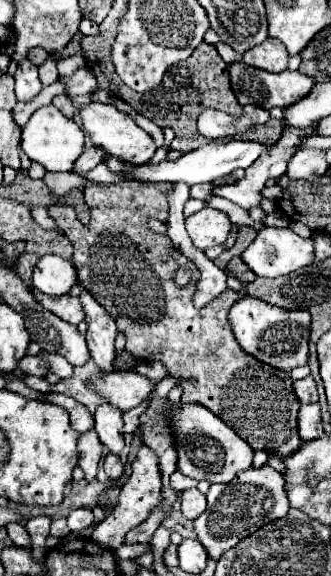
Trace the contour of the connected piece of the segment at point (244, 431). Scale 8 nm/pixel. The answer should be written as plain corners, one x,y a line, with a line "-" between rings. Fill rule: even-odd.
123,181
123,183
99,183
99,185
87,185
83,189
85,203
91,209
91,223
85,227
75,219
73,207
67,205
51,205
49,217
57,223
57,229
61,229
67,239
75,247
73,265
79,271
81,285
95,297
99,305
109,311
109,315
115,319
117,329
125,333
127,337
127,351
143,361
161,361
171,377
183,379
179,385
183,389
183,403
199,403
213,411
219,419
223,419
241,439
245,439
253,449
265,449
269,453
289,455
295,453
301,445
301,439
297,435
297,411
299,403
293,395
291,377
285,371
273,369
269,365
263,365
261,361
253,359
249,353
245,353
233,335
231,323
229,323
229,309
239,299
237,293
231,289
223,295
213,299
203,309
193,307
193,293
199,279
197,265
185,257
177,247
173,247
171,239
167,235
155,233
149,229
147,221
149,217
155,217
159,221
167,221
169,205
167,205
167,193
173,185
171,183
137,183
137,181
-
181,267
187,267
193,273
193,279
189,287
181,289
173,283
173,273
-
195,377
197,383
189,383
189,379

